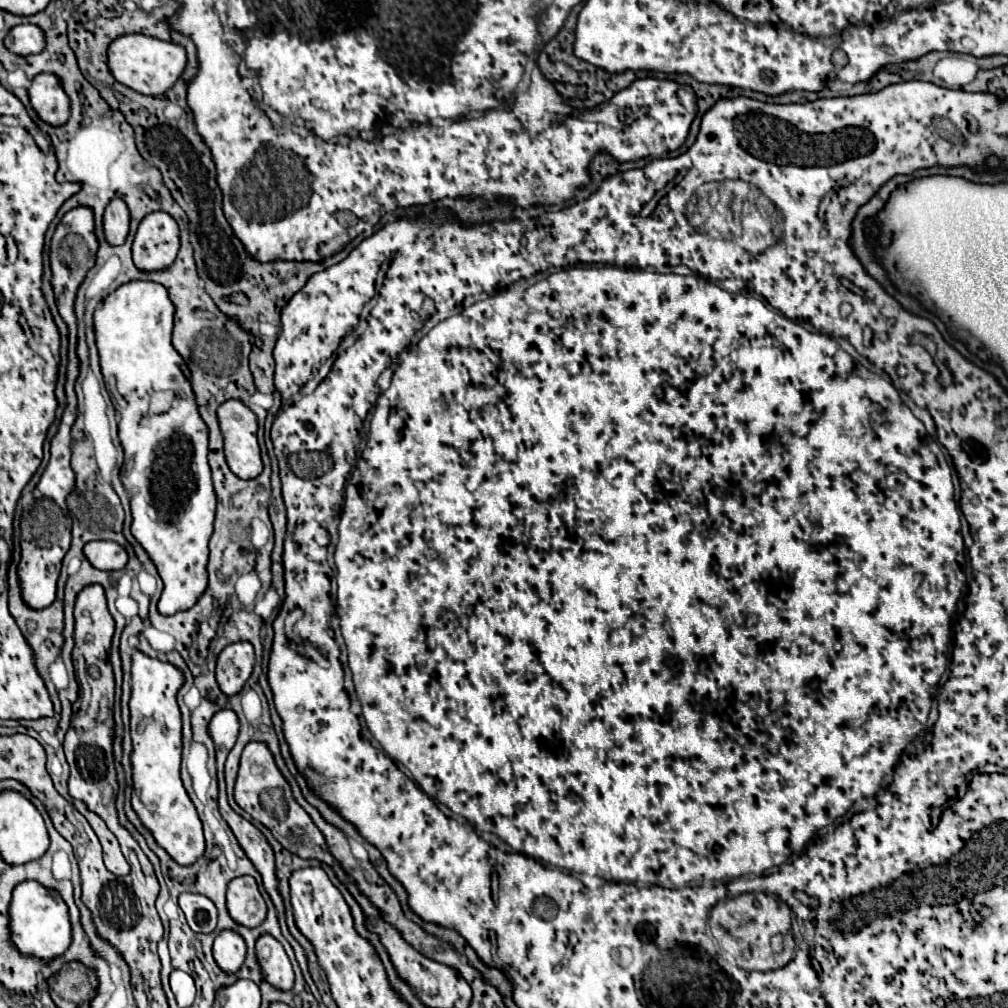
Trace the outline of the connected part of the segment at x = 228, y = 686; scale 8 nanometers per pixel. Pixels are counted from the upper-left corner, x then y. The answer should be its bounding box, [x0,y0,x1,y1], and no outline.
[216,642,254,696]

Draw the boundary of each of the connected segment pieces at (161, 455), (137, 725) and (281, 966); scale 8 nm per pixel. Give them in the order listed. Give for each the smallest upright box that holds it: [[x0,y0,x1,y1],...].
[[94,280,216,616],[130,650,204,864],[256,934,294,990]]

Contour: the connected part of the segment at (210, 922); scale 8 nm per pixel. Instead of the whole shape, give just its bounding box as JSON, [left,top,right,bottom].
[178,892,218,932]

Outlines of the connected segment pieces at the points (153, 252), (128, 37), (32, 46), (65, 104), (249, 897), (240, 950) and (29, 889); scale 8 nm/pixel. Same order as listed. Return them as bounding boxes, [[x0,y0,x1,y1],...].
[[132,212,180,270],[108,34,186,94],[4,24,44,56],[28,74,70,126],[228,876,266,926],[214,930,246,972],[10,880,72,960]]

